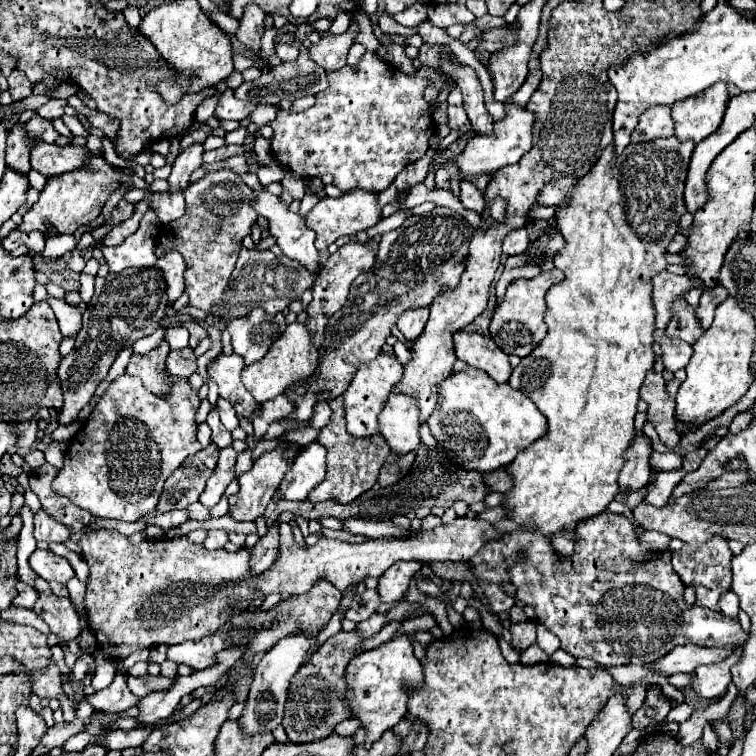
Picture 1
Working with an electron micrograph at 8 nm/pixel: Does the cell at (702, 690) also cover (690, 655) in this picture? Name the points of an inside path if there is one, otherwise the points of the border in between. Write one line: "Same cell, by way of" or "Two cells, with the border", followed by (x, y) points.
Two cells, with the border (693, 675), (695, 668), (697, 668), (697, 666), (714, 664), (718, 661), (724, 660), (727, 656), (730, 656), (731, 652), (734, 650), (734, 647)

